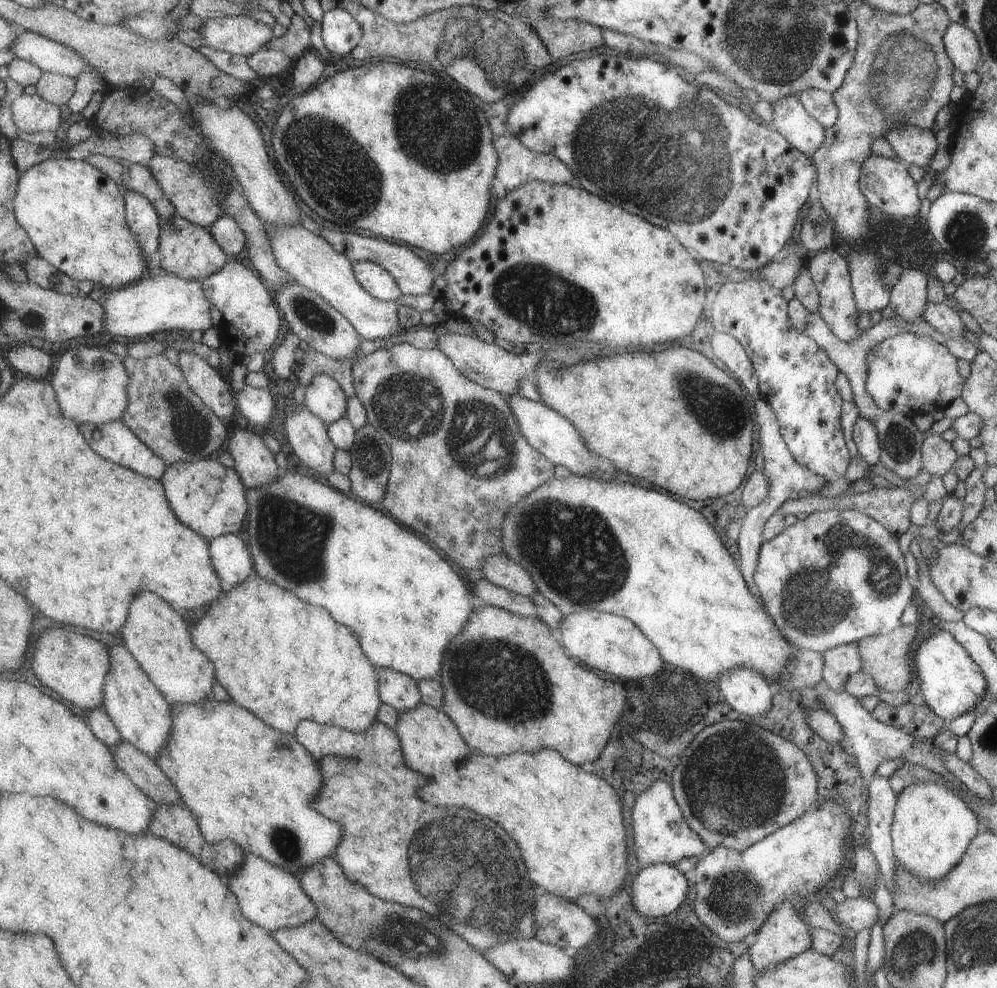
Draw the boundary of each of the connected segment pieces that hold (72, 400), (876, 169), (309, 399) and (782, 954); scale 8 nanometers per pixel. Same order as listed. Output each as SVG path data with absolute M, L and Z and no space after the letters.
M77 345L58 360L51 384L56 388L61 410L77 424L107 424L122 420L129 406L129 378L125 359L105 350L105 347Z
M870 156L861 164L858 179L859 191L870 206L877 208L886 218L909 218L918 215L920 208L919 196L917 196L917 184L907 174L906 165L901 161L881 156Z
M319 372L306 387L306 404L330 425L346 416L349 401L335 378Z
M791 900L777 902L773 910L765 918L765 922L754 933L755 940L750 946L747 946L747 950L756 972L761 972L761 970L765 970L769 966L775 966L779 962L785 962L785 960L801 954L803 950L807 950L811 946L811 928L803 921L801 914L797 910L798 904Z

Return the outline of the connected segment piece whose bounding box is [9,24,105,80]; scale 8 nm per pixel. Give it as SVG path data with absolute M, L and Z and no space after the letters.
M14 24L14 27L17 40L13 42L13 46L9 50L16 57L37 64L44 71L55 72L71 78L78 78L83 72L93 70L105 80L102 74L95 68L91 68L84 56L75 52L73 48L59 44L37 32L25 30L22 26Z

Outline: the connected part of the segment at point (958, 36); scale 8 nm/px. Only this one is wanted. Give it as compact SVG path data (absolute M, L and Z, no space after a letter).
M950 22L942 37L943 47L951 65L963 75L976 72L980 46L968 27Z

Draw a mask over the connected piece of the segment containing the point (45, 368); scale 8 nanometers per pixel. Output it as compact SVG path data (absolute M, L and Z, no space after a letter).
M22 343L4 349L9 359L9 364L23 372L25 376L32 376L35 379L45 378L53 368L53 358L45 350L33 348L31 344Z

